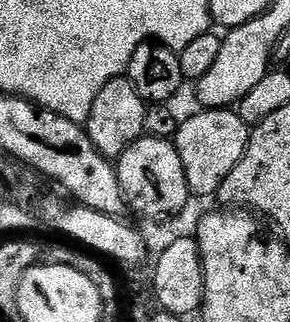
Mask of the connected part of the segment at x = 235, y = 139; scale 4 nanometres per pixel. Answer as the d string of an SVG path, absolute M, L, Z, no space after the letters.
M209 108L199 110L196 116L184 119L175 131L173 143L177 154L181 154L181 166L185 166L185 182L189 182L192 196L216 195L225 178L233 174L233 166L241 162L249 146L252 129L231 108Z

